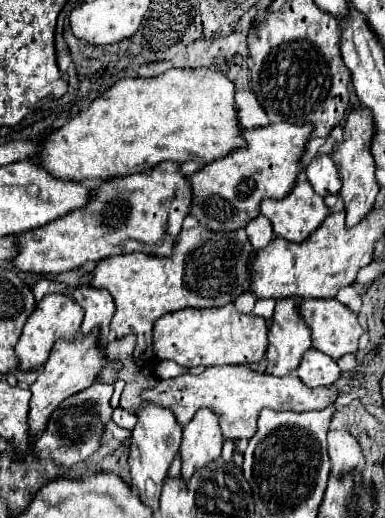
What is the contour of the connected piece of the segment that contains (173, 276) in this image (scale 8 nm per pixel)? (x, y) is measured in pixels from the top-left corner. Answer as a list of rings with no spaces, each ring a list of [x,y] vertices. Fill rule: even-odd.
[[[195,226],[189,230],[181,230],[181,234],[177,236],[173,254],[169,258],[163,256],[147,256],[141,252],[133,252],[133,254],[123,254],[123,256],[111,256],[101,260],[95,270],[93,270],[93,286],[101,286],[107,288],[115,300],[115,316],[111,320],[111,330],[117,332],[117,338],[125,336],[125,334],[135,334],[137,346],[135,346],[135,358],[149,362],[155,358],[153,354],[153,324],[157,318],[161,318],[167,312],[175,312],[175,310],[183,310],[183,308],[221,308],[229,302],[235,302],[243,292],[245,292],[245,282],[249,284],[251,280],[251,272],[247,274],[249,262],[253,258],[255,250],[251,246],[249,252],[249,240],[245,230],[233,230],[233,232],[211,232],[205,226]]]

